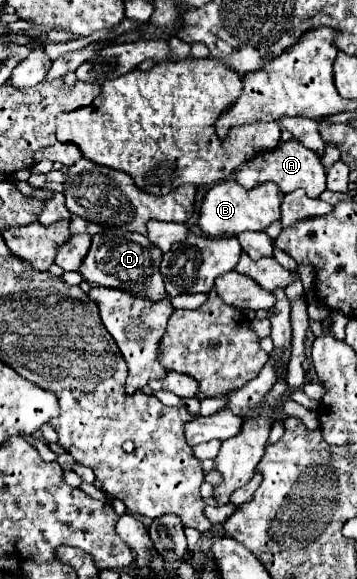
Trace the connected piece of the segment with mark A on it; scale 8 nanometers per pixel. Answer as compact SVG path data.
M289 139L289 141L279 143L279 147L275 147L271 151L263 151L263 153L257 153L251 159L247 159L235 171L235 181L239 185L243 185L245 189L251 189L251 187L265 183L265 181L273 181L273 183L277 183L281 193L291 193L301 187L307 191L309 197L315 199L325 191L325 169L321 165L321 157L315 151L303 147L295 139Z

